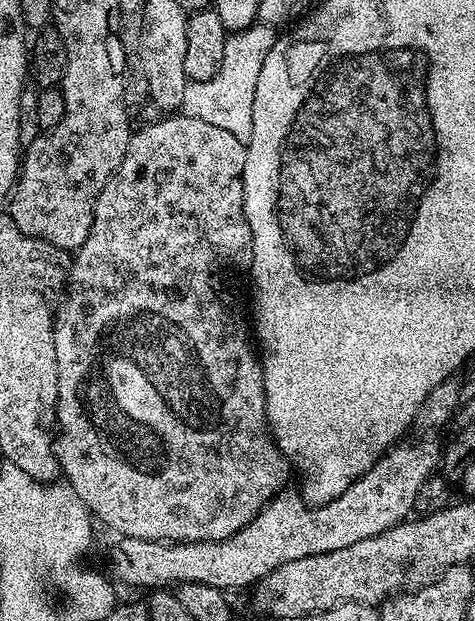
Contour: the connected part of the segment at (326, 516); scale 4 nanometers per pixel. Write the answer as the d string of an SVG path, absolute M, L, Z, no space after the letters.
M432 438L408 441L401 440L391 446L366 473L352 479L337 498L320 506L305 502L297 491L295 494L287 488L281 489L265 502L250 524L222 541L167 544L117 537L106 548L111 577L119 585L136 588L162 588L181 582L231 590L263 581L270 571L290 560L337 551L380 535L411 515L408 513L416 506L422 484L433 477L432 469L442 462L441 443Z

